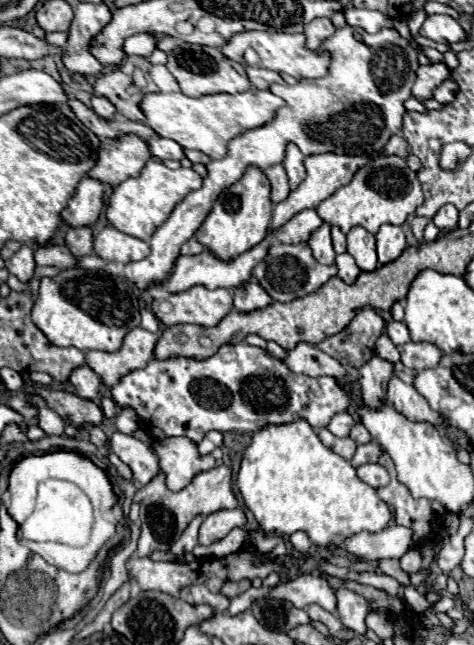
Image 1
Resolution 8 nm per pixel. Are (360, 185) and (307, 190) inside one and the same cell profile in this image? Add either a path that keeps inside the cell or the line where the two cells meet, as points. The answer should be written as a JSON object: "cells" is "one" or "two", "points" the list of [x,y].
{"cells":"two","points":[[315,209],[324,199],[333,195],[340,187],[348,185],[354,178],[356,171],[367,165],[376,156]]}

